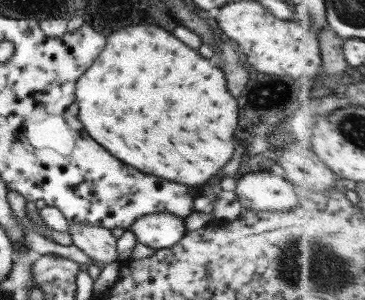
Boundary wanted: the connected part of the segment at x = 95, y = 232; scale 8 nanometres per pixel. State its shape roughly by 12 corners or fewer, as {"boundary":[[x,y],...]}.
{"boundary":[[68,222],[72,245],[94,263],[116,261],[109,229]]}

